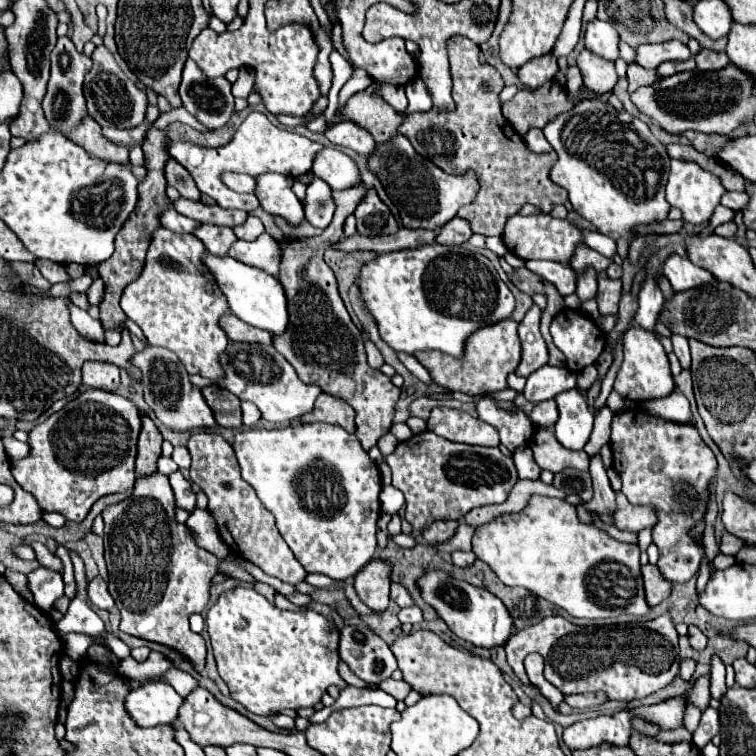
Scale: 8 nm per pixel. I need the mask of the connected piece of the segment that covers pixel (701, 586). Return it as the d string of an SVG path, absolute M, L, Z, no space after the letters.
M706 556L701 561L699 576L697 577L696 589L698 593L704 591L706 583L709 581L710 573L709 573L709 560Z

